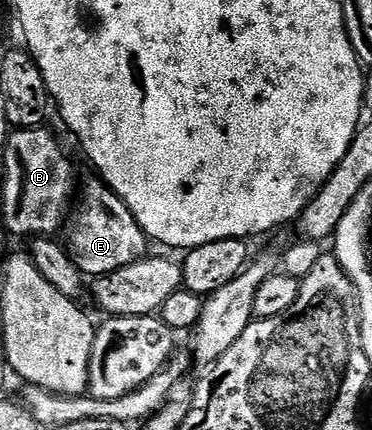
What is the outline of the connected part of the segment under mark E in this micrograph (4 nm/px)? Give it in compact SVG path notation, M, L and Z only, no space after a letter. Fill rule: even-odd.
M92 176L85 186L83 183L79 187L78 201L66 222L67 230L68 255L84 276L109 274L126 264L134 264L149 253L150 239L130 212L130 208L96 176ZM79 198L80 203L78 203Z

